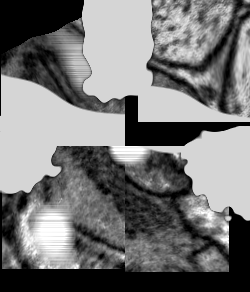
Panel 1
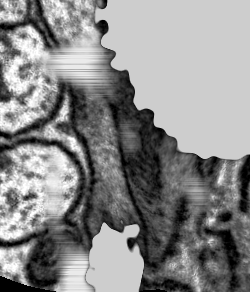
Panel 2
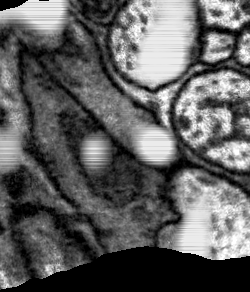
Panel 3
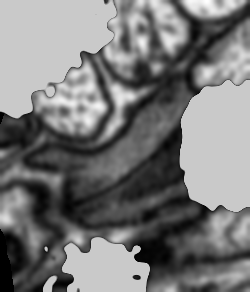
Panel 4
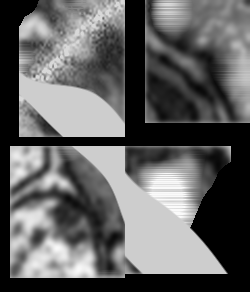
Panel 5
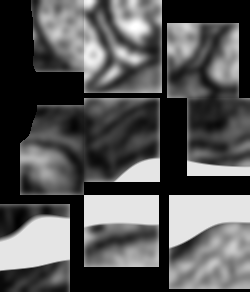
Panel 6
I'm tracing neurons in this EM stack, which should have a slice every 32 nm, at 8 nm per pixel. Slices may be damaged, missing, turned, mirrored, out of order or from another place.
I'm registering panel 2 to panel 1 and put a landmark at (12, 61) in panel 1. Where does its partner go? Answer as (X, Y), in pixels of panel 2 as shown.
(173, 286)

